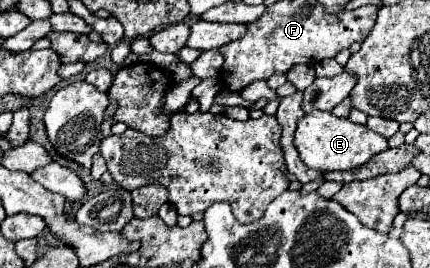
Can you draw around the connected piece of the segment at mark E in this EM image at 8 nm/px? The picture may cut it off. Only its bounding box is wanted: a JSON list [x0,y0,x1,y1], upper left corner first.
[295,111,389,173]

